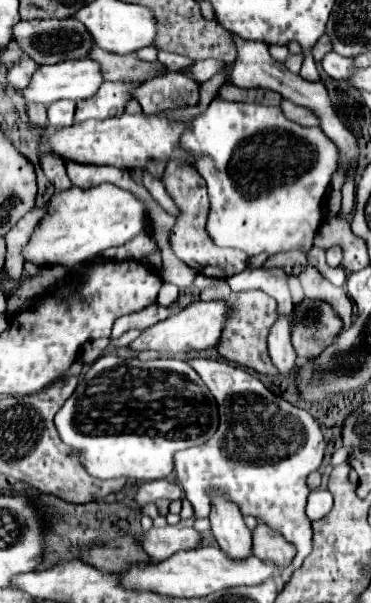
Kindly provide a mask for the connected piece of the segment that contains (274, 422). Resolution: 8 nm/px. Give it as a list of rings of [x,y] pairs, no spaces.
[[[190,359],[190,365],[198,371],[200,379],[212,391],[218,403],[218,413],[220,413],[220,425],[218,425],[216,435],[212,435],[206,443],[198,447],[190,447],[174,455],[174,469],[178,473],[178,481],[186,493],[186,499],[194,507],[194,517],[196,519],[208,517],[210,489],[224,491],[226,497],[232,499],[244,515],[262,519],[272,529],[280,531],[284,539],[290,541],[298,549],[294,561],[286,567],[286,569],[292,569],[294,573],[312,551],[312,527],[310,527],[310,519],[304,513],[304,507],[310,493],[306,485],[306,477],[320,467],[324,459],[324,449],[326,449],[320,425],[306,409],[298,409],[290,405],[282,397],[268,391],[260,379],[256,379],[254,375],[250,375],[248,371],[232,363],[210,361],[210,359]]]

